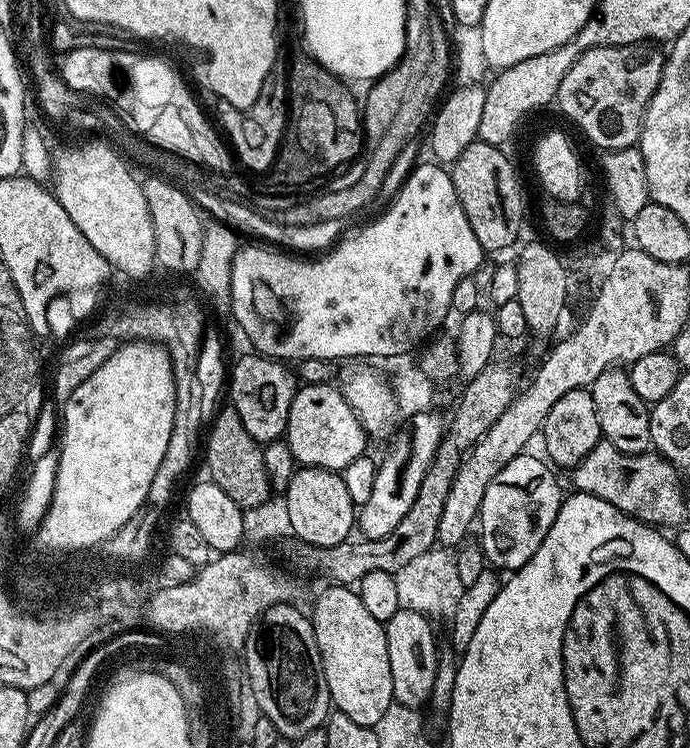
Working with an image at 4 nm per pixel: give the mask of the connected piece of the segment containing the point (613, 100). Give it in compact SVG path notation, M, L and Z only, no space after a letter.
M651 43L587 48L574 62L574 66L566 70L566 78L562 78L562 86L558 90L555 103L560 104L561 110L600 147L600 150L639 145L644 115L650 98L654 98L654 90L658 90L666 59L665 53L660 53L656 48L659 47Z

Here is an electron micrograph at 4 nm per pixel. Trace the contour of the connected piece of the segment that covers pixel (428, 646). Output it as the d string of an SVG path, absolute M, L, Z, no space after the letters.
M402 607L384 624L386 650L390 654L390 678L394 682L392 698L402 706L420 710L431 701L438 655L432 625L429 617Z

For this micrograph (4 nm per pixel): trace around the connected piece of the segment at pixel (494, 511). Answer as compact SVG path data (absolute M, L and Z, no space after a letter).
M528 455L515 456L500 471L498 478L494 478L494 482L490 482L490 486L486 486L486 498L482 498L478 517L480 548L484 551L485 558L489 560L487 563L496 570L503 570L502 568L515 570L526 562L530 562L534 550L538 550L538 546L542 546L542 538L546 538L550 526L554 526L554 518L560 509L562 491L560 492L560 484L556 481L555 474L557 475L557 473L543 459L540 461L538 457Z

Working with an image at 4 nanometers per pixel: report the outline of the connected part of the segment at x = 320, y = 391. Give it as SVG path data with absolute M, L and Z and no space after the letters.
M335 383L327 384L304 384L297 387L296 397L290 406L290 418L288 419L288 431L286 442L294 454L297 465L310 468L331 468L342 470L354 462L354 458L365 455L364 448L370 443L369 437L360 424L360 419L356 417L356 411L346 402L343 391L339 387L335 388Z

